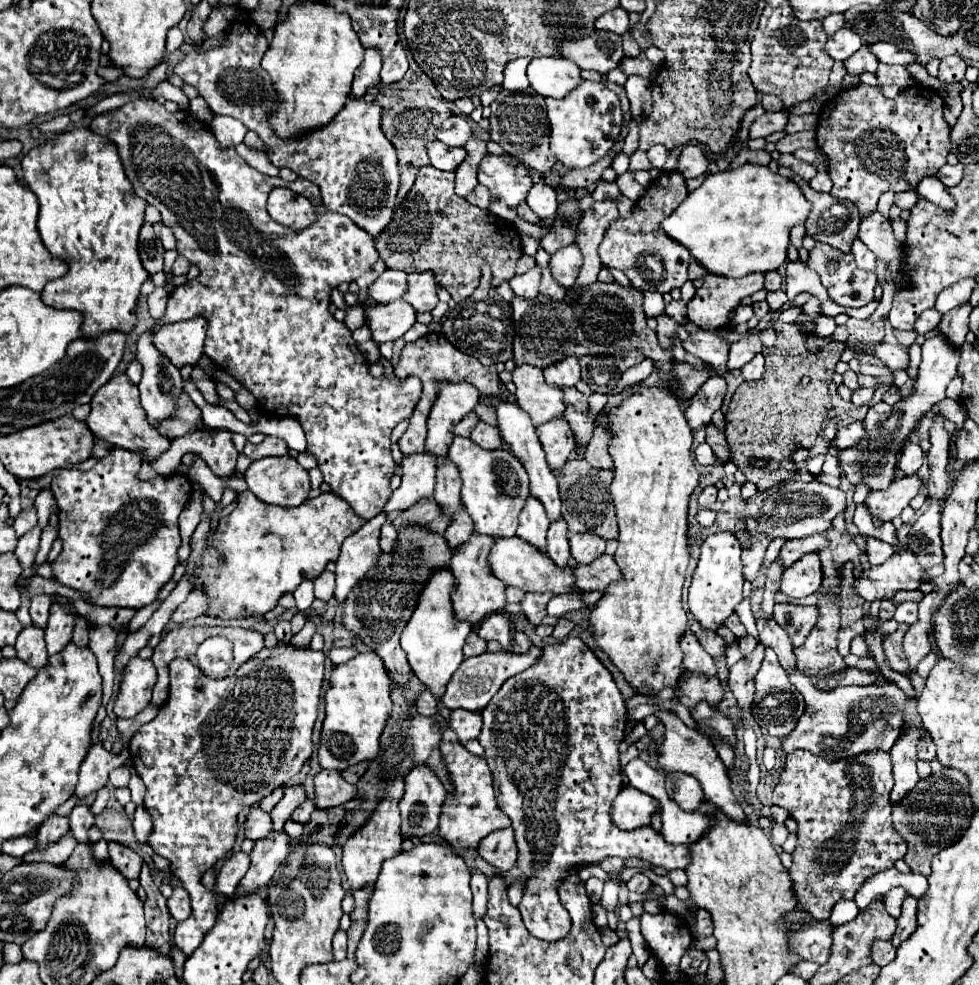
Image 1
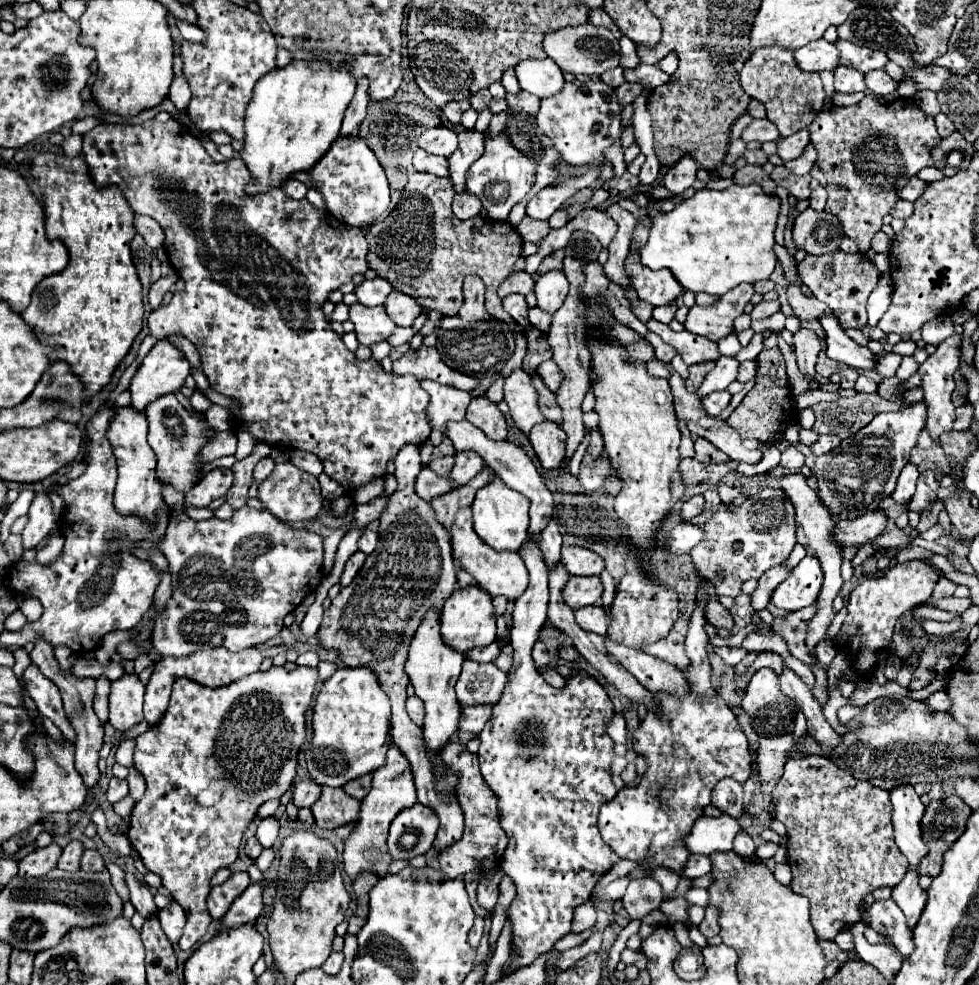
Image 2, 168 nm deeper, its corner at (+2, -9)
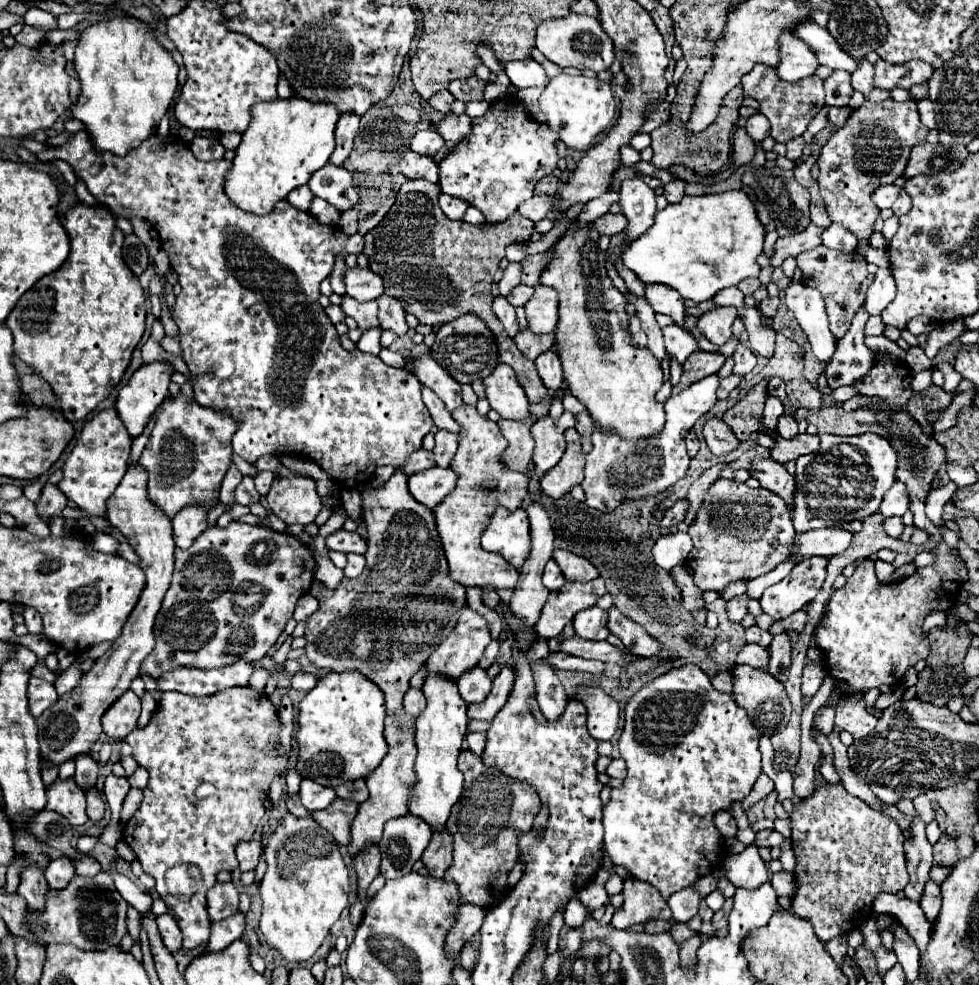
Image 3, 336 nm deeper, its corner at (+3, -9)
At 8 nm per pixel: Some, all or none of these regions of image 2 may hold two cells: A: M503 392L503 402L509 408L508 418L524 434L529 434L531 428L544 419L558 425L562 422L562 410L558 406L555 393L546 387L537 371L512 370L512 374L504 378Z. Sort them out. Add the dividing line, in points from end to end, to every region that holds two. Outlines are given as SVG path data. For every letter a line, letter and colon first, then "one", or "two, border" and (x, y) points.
A: two, border (527, 371), (533, 388), (537, 393), (537, 407), (544, 418)

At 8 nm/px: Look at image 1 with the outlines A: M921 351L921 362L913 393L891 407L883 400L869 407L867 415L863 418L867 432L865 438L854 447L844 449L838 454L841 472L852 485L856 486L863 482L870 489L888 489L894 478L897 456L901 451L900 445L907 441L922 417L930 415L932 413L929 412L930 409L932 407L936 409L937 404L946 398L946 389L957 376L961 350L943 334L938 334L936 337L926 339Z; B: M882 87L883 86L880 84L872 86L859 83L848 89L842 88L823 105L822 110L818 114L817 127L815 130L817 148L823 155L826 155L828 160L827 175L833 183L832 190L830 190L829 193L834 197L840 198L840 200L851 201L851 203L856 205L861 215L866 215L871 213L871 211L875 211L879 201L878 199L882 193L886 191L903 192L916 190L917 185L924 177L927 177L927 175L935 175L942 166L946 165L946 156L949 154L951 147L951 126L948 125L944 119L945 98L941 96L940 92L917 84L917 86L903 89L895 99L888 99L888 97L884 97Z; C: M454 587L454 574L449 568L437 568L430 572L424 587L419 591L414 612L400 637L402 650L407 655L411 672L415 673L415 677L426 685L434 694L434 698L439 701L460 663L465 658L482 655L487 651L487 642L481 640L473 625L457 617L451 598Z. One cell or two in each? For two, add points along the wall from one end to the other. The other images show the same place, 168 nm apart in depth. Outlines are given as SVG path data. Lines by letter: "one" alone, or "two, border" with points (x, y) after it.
A: one
B: one
C: two, border (473, 629), (467, 635), (463, 644), (462, 653), (465, 657)

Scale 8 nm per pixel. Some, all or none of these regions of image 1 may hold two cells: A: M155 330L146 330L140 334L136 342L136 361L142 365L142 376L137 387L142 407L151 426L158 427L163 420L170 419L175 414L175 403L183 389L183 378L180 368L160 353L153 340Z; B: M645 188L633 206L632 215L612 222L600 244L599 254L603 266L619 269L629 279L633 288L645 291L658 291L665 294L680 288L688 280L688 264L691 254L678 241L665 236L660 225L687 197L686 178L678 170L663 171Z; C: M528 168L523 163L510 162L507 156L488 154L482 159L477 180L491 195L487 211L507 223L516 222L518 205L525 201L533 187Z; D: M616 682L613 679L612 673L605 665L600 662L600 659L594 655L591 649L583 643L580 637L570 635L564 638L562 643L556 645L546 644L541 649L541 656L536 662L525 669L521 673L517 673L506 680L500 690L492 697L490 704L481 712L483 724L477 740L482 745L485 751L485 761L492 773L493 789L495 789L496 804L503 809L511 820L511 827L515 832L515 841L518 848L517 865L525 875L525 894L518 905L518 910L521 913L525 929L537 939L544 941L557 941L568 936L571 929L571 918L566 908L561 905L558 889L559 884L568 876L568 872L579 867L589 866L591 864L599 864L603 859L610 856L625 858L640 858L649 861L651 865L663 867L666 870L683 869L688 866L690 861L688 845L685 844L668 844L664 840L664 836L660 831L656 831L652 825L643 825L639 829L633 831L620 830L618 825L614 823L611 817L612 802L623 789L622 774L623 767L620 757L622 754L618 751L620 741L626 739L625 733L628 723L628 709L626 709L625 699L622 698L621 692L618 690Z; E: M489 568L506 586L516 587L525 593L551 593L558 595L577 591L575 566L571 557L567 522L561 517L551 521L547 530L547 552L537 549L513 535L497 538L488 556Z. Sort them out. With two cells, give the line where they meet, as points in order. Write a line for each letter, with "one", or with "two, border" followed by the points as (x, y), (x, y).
A: one
B: one
C: one
D: one
E: two, border (547, 552), (555, 563), (562, 566), (572, 563)

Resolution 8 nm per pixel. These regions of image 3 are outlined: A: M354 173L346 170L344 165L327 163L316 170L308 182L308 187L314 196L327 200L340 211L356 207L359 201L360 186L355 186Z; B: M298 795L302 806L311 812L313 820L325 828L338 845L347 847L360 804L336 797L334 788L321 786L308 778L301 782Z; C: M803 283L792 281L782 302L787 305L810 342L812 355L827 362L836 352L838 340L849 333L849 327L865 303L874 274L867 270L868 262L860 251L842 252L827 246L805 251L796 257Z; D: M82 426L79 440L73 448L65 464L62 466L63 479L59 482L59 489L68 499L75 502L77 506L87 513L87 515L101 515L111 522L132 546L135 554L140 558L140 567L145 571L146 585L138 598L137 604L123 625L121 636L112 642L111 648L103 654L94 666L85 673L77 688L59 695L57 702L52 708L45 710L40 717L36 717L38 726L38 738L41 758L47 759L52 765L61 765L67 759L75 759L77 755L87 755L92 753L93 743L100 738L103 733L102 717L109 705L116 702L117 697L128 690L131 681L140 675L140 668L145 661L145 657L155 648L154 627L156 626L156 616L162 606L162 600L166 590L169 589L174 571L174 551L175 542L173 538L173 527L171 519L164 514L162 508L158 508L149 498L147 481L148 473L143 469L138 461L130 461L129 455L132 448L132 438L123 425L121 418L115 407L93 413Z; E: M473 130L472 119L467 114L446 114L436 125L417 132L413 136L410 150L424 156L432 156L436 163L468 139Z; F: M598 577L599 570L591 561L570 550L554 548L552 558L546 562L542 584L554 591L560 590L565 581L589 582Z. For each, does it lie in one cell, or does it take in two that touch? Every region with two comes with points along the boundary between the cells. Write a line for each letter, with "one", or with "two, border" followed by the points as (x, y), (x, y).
A: one
B: two, border (335, 796), (325, 807), (311, 812)
C: two, border (803, 283), (810, 285), (820, 294), (824, 301), (829, 329), (838, 339)
D: two, border (129, 462), (116, 488), (106, 500), (105, 515)
E: two, border (436, 127), (436, 131), (444, 140), (444, 145), (434, 156)
F: two, border (552, 556), (552, 559), (558, 565), (566, 580)

